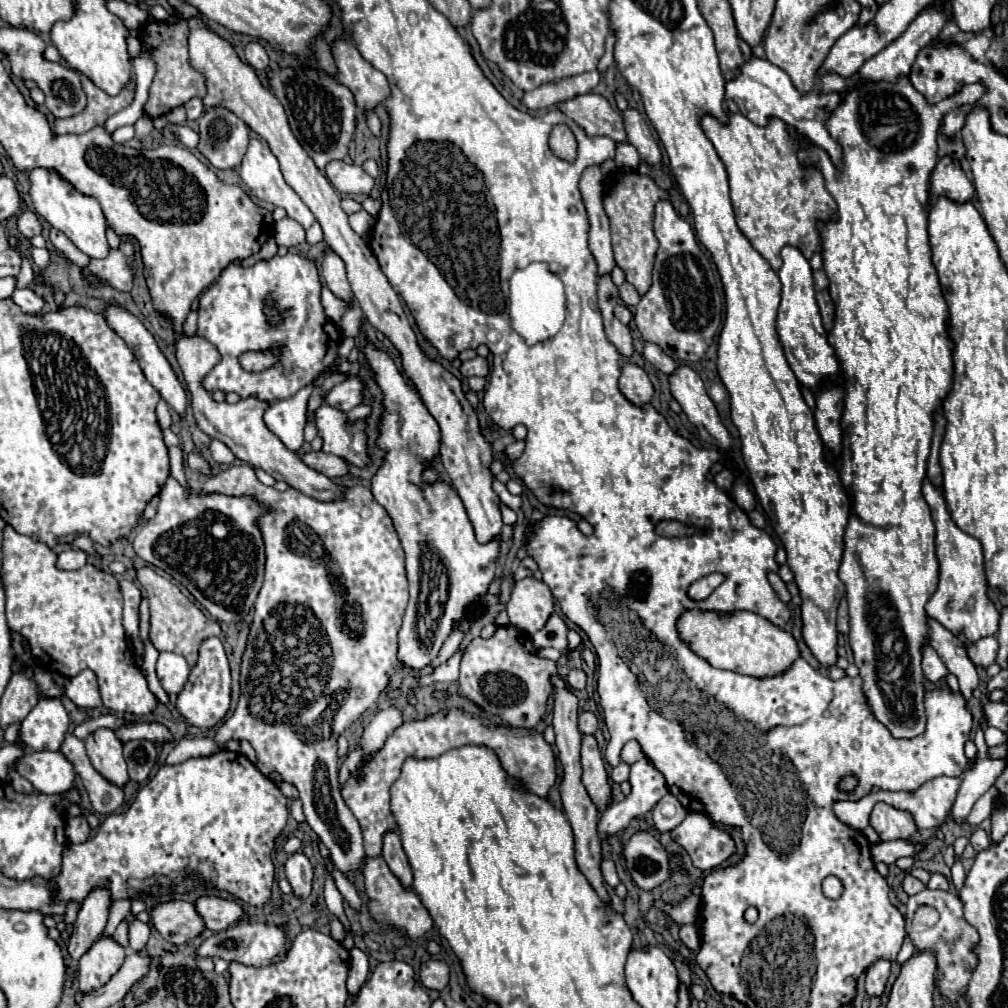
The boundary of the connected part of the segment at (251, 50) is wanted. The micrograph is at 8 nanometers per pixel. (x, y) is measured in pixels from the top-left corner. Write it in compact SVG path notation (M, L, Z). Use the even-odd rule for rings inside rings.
M249 42L245 46L245 58L257 70L267 70L267 66L269 66L269 56L259 42Z

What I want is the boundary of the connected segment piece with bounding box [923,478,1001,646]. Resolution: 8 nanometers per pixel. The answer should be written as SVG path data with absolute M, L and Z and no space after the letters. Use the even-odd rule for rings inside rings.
M925 478L923 482L923 496L931 508L931 516L937 528L935 548L939 560L939 582L931 600L927 602L925 612L937 622L941 622L949 632L953 632L953 636L959 638L965 646L969 646L983 636L993 636L999 628L999 618L1001 618L997 608L987 596L989 586L983 568L981 542L957 528L957 524L951 520L951 514L947 510L943 492L935 488L935 484L929 482L929 478Z

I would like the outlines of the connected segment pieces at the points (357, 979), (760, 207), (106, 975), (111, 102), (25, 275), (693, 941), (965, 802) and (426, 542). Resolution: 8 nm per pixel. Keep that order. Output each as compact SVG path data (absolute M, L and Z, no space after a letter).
M353 948L349 954L351 954L351 970L349 970L349 978L347 978L347 992L351 996L355 996L367 980L369 962L367 962L367 956L359 948Z
M729 112L725 124L715 116L701 116L701 128L727 168L737 226L771 268L775 272L781 268L779 252L787 244L799 248L805 258L821 250L817 222L835 218L835 200L825 190L821 172L815 166L803 168L799 164L799 140L791 140L785 122L771 118L767 126L755 126L743 114Z
M99 936L95 944L79 958L79 988L81 992L103 986L123 964L127 948L117 944L113 936Z
M77 72L83 84L83 90L87 94L87 106L83 112L79 112L79 116L71 116L71 118L55 118L53 120L53 132L55 134L83 134L95 126L103 126L105 120L113 114L117 114L119 110L127 108L133 102L135 96L135 82L131 80L131 84L127 84L127 88L123 88L123 92L119 92L119 96L107 96L103 94L101 88L97 88L91 80L87 80L87 76L83 76L81 72Z
M23 258L23 266L21 266L21 272L17 276L17 288L25 288L33 282L33 264L29 258Z
M687 924L687 926L681 926L679 928L679 936L681 936L681 942L691 948L691 950L697 950L699 948L699 936L693 928L693 924Z
M982 717L977 732L973 736L973 742L977 746L977 758L973 760L969 770L961 776L963 784L959 788L957 802L953 806L953 818L959 824L965 822L965 818L969 816L969 812L971 812L973 804L977 802L977 798L981 798L995 784L995 780L1001 776L1003 768L1007 766L1005 758L989 758L987 756L987 744L983 740L983 730L981 730L983 722Z
M369 340L363 348L365 360L369 362L369 368L375 374L375 382L383 392L383 414L379 420L379 438L375 440L377 448L385 452L385 458L381 466L377 468L375 476L371 478L371 492L375 500L389 512L395 530L399 534L401 546L405 550L405 566L407 566L407 580L409 580L409 606L403 616L403 626L399 630L399 660L413 668L421 670L429 666L429 662L437 656L441 644L451 634L453 622L463 618L467 612L467 606L471 602L477 602L485 592L491 580L495 578L495 562L499 558L499 542L491 540L487 544L479 544L471 526L471 520L465 512L465 506L455 492L455 488L445 482L423 482L423 470L427 466L437 466L439 446L441 446L441 432L437 420L429 414L425 408L419 392L411 382L401 374L395 366L395 362L389 358L387 352L373 346Z

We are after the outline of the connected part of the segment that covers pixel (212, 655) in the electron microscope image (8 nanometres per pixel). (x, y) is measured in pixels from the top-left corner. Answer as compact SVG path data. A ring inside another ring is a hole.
M207 638L199 648L199 660L191 668L191 674L187 678L187 684L177 696L177 712L185 718L187 724L197 728L213 728L229 710L231 702L231 674L229 674L229 662L223 650L223 644L219 638Z

